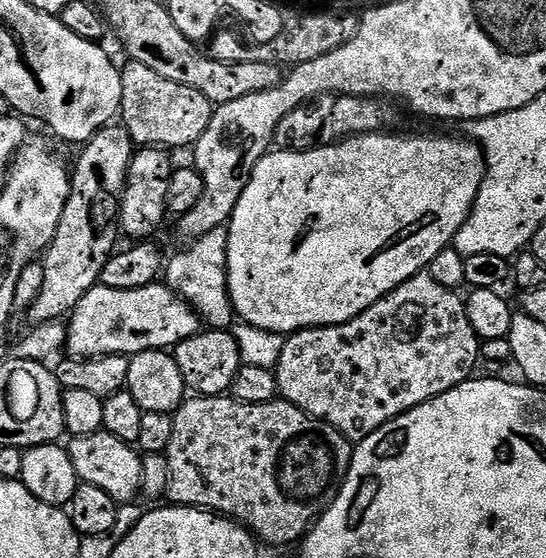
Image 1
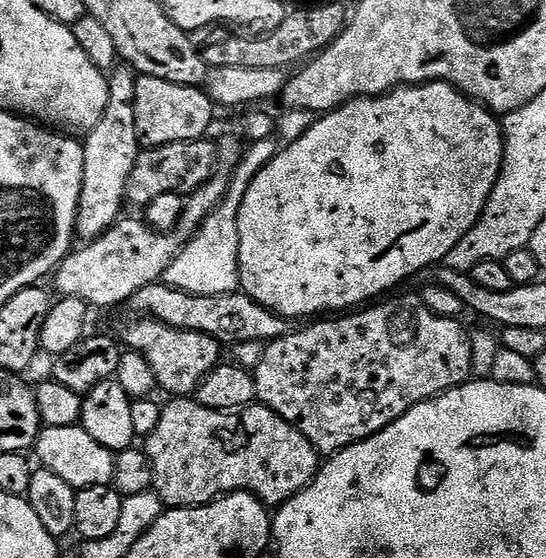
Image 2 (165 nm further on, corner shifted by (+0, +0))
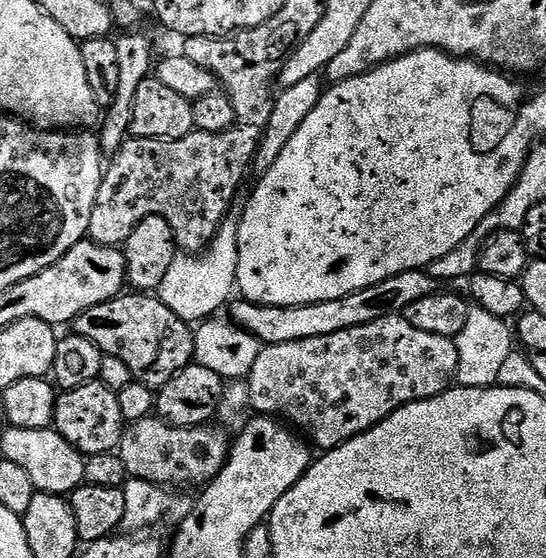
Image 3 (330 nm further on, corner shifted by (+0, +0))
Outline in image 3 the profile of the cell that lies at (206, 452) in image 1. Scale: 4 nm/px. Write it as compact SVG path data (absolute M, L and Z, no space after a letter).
M159 418L139 420L137 424L128 424L124 429L124 436L120 440L118 454L126 466L129 477L133 480L145 480L151 484L163 484L165 486L180 486L176 484L200 484L207 485L224 468L228 461L230 451L230 436L216 426L201 426L199 428L179 428L173 424L167 424Z

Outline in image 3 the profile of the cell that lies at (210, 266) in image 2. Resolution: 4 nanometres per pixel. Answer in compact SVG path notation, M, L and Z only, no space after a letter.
M235 219L225 220L215 239L203 252L177 255L170 270L166 270L166 278L162 278L158 289L158 299L170 306L170 310L174 310L178 318L189 322L206 321L215 317L219 313L216 311L233 299L237 291L239 229L239 223Z

